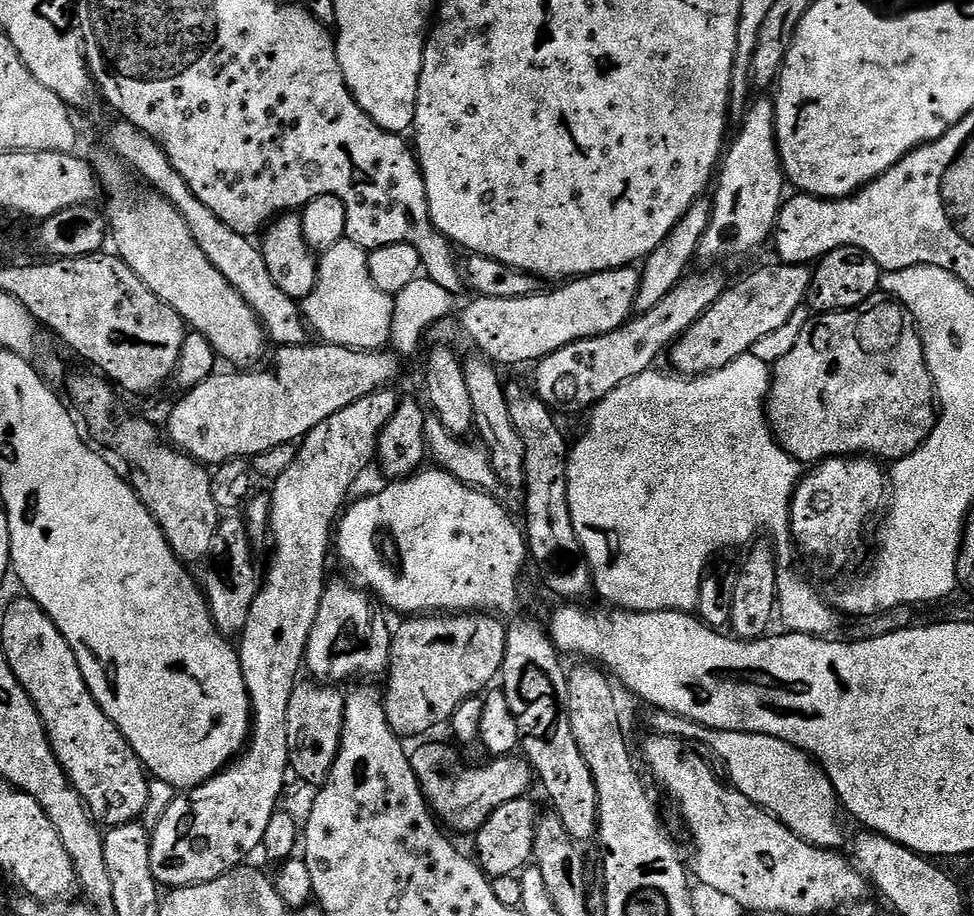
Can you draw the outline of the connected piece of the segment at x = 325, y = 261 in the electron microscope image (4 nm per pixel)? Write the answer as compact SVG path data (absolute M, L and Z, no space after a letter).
M347 238L340 240L322 252L316 269L314 290L302 301L304 319L311 331L316 332L326 344L337 344L340 347L360 349L362 351L380 350L391 338L393 297L374 286L368 269L368 252L362 246Z

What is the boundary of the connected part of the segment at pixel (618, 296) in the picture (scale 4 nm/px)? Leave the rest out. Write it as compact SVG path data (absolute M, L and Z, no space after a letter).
M636 266L611 268L589 276L569 279L545 296L490 298L481 296L460 316L464 336L480 348L479 355L493 365L539 362L567 344L605 336L628 323L636 312L641 269Z

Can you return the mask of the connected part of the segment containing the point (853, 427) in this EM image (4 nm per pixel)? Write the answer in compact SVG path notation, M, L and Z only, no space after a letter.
M880 294L870 297L856 308L848 308L845 312L822 312L811 318L813 320L808 320L801 326L792 349L777 364L774 364L774 375L770 380L766 401L768 427L771 428L773 436L776 437L784 452L790 454L795 460L799 460L804 466L815 466L821 460L833 458L875 458L880 462L895 462L914 454L914 450L918 450L918 446L922 446L928 440L928 435L934 430L938 415L938 401L932 375L924 357L924 344L920 341L916 321L897 300L885 298Z

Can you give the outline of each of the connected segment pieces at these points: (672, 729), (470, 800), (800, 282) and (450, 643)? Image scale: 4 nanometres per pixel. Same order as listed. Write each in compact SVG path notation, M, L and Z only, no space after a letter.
M658 710L651 714L648 720L651 731L705 744L722 765L732 787L737 788L746 798L755 800L761 808L768 809L791 832L798 834L798 838L816 848L843 849L844 824L840 821L840 799L823 768L801 748L795 748L773 736L704 728L671 712Z
M424 744L421 748L411 749L410 759L414 774L422 781L429 808L432 809L435 819L449 833L479 832L480 827L499 808L515 800L525 799L529 795L528 787L532 780L534 784L532 765L516 754L493 759L493 764L488 764L485 768L464 768L461 772L452 769L452 752L440 744Z
M775 262L769 268L760 268L757 272L749 274L745 280L740 280L736 285L725 287L723 294L710 307L701 314L698 322L690 326L690 330L682 333L679 340L672 345L670 357L671 367L682 376L705 376L708 372L718 370L739 356L747 356L752 348L763 336L772 336L780 332L792 320L792 315L807 301L810 282L812 281L812 268L806 264L785 264Z
M416 614L405 620L408 621L400 629L397 627L392 637L392 653L388 656L388 670L386 673L388 686L386 690L384 689L383 695L387 721L390 722L390 726L396 734L402 738L424 734L442 723L445 725L462 702L471 697L481 695L490 686L488 684L495 677L496 679L499 677L504 667L504 655L506 654L506 642L508 641L508 630L505 621L500 621L503 619L497 618L492 614Z

